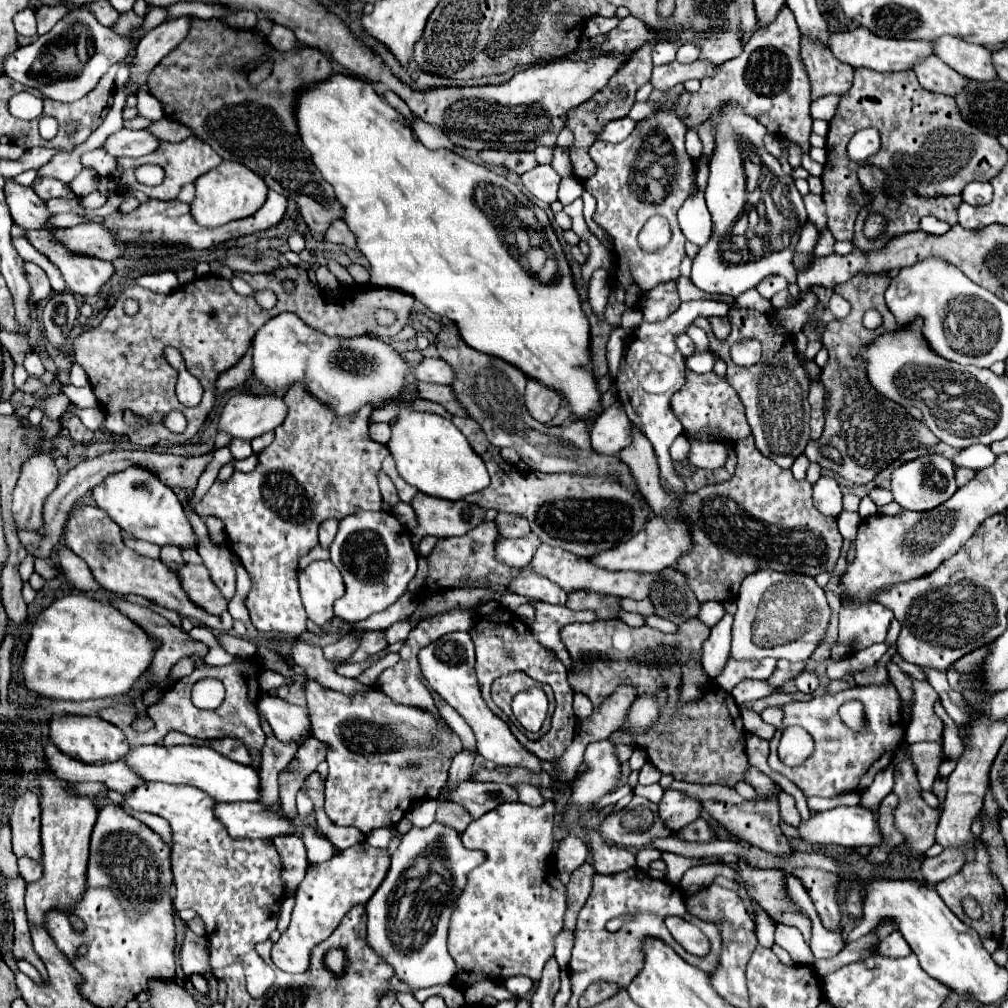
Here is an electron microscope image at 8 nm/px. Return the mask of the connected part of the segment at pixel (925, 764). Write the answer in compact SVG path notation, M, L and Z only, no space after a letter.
M915 742L915 744L909 744L909 752L911 752L913 764L917 768L921 788L931 790L939 764L943 762L943 758L941 758L943 742Z

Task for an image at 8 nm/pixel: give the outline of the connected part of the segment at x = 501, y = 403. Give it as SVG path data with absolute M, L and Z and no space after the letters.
M453 322L441 326L437 334L437 352L441 360L445 360L453 372L455 380L451 384L455 398L459 400L461 408L469 414L469 418L477 418L481 430L489 438L495 448L515 448L521 460L537 472L567 472L567 470L615 470L615 474L623 474L631 486L635 486L627 466L617 456L605 456L591 450L589 430L581 422L573 422L561 428L549 428L547 424L537 424L531 414L527 414L523 406L523 386L527 384L527 376L521 374L515 366L507 362L479 354L465 346L459 338L459 330Z

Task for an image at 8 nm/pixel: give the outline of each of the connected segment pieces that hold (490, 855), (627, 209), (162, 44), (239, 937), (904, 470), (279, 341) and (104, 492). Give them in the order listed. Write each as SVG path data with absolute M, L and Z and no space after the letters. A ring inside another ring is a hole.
M507 802L495 810L473 820L461 834L463 846L469 850L483 850L485 862L471 870L467 884L457 900L449 924L449 954L455 960L455 986L467 990L479 978L503 982L507 976L529 976L531 980L541 978L545 962L553 956L553 938L563 928L567 888L562 882L556 884L551 866L551 881L547 882L549 856L553 852L553 826L555 826L555 804L545 802L539 808L531 808L521 802Z
M655 114L655 118L637 122L635 134L631 134L621 144L597 140L591 146L591 158L597 162L595 176L587 180L587 192L591 192L597 200L593 220L609 234L617 256L617 274L613 278L614 287L608 298L605 318L612 327L618 327L623 313L639 306L639 290L645 293L655 286L655 282L679 278L679 262L685 256L685 236L677 222L677 210L691 190L699 187L693 175L693 162L685 152L685 126L679 122L679 118L675 118L675 114ZM653 160L659 160L659 168L663 168L663 176L671 180L671 186L655 186L655 178L647 176L653 174L647 164ZM655 214L661 214L669 220L673 234L669 244L661 250L643 252L637 242L637 234Z
M179 16L147 32L137 46L137 56L131 66L131 76L151 72L161 62L161 58L165 58L171 50L175 50L189 34L193 22L191 18L193 16Z
M145 782L143 786L139 786L139 790L133 790L129 796L125 796L123 804L135 810L141 810L141 812L163 816L171 824L171 832L173 832L171 862L173 862L173 874L175 874L175 908L191 908L205 922L205 934L213 950L211 966L223 968L233 962L243 964L247 992L253 998L261 998L267 992L267 988L273 984L275 972L267 962L263 962L263 958L257 956L255 944L265 942L269 934L277 928L277 920L281 914L281 902L287 894L283 888L283 880L281 880L283 862L275 846L265 840L231 838L227 834L227 828L215 816L215 804L217 804L215 798L211 798L199 788L173 786L173 784L163 784L163 782Z
M927 454L923 458L917 458L913 462L899 466L891 478L891 490L893 490L895 502L899 502L901 508L905 510L915 510L915 512L927 512L937 508L939 504L947 502L957 490L953 472L955 472L955 466L941 454Z
M283 312L271 318L263 328L259 328L253 340L253 376L269 386L271 390L287 388L293 384L305 384L317 398L329 402L335 414L353 414L363 404L371 404L379 408L385 400L393 402L399 396L399 388L403 388L403 378L409 370L409 364L385 342L375 340L371 336L359 338L329 338L315 328L309 328L299 316L291 312Z
M127 468L123 472L111 474L105 478L99 486L91 492L93 500L101 510L105 510L111 520L115 520L123 532L137 540L145 540L157 546L179 546L179 548L197 548L199 540L193 532L193 526L189 524L179 498L173 494L169 486L159 482L149 470L143 468Z

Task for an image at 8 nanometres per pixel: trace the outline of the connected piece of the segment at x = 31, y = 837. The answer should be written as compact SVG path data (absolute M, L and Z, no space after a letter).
M31 790L21 794L13 804L11 830L13 830L13 854L17 858L29 856L41 860L41 806L39 796Z

